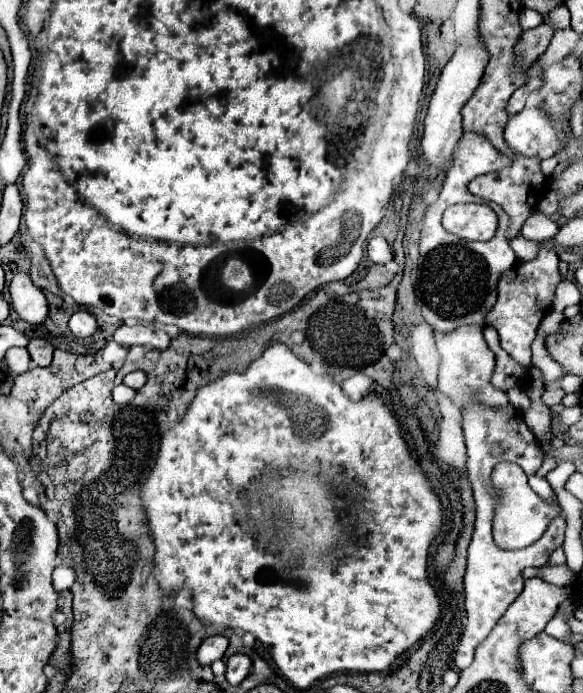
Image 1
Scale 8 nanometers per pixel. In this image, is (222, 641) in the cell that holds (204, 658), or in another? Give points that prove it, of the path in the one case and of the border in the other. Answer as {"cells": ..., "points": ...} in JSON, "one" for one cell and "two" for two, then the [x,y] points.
{"cells":"one","points":[[216,653]]}

